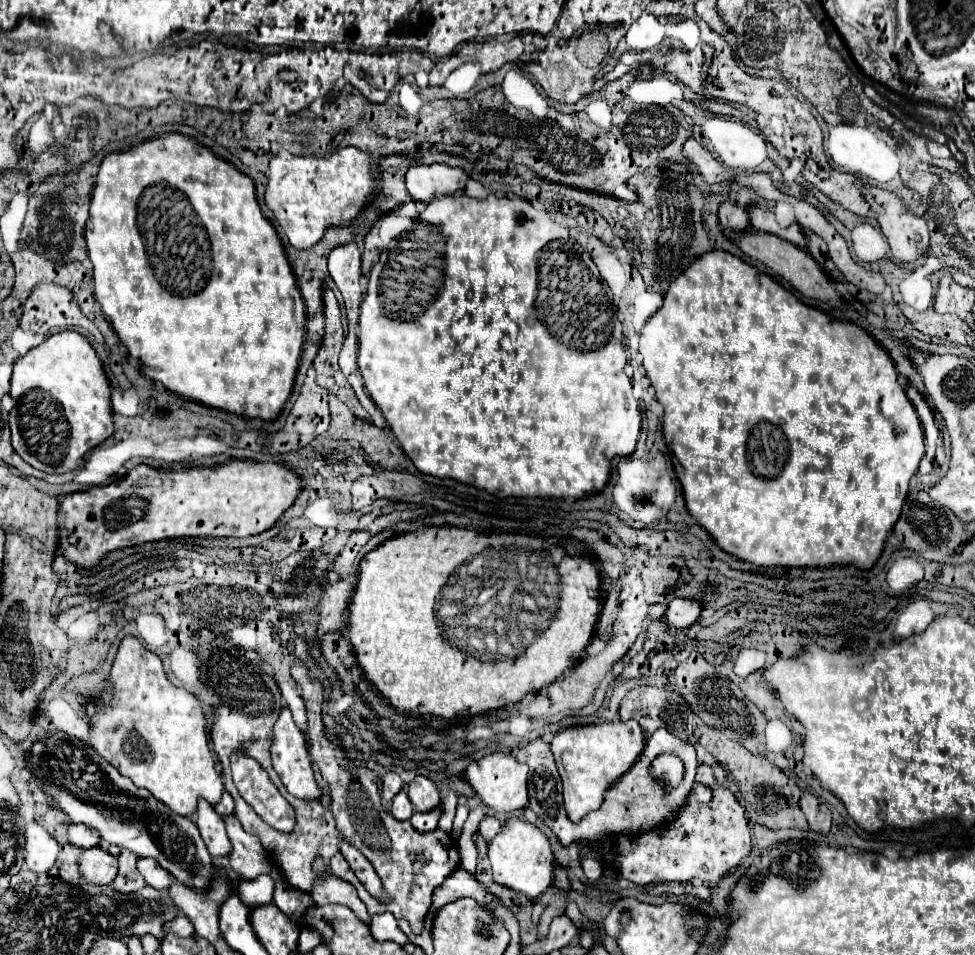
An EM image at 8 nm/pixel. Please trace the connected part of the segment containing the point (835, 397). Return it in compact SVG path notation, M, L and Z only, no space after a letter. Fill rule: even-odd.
M712 251L712 253L706 253L702 257L698 257L668 289L668 293L664 295L664 305L656 311L656 315L652 315L644 329L642 329L642 335L640 335L640 355L644 359L644 369L646 369L646 375L656 391L656 399L662 403L664 407L664 417L662 417L662 433L664 433L664 441L666 441L666 447L672 455L672 465L674 465L674 471L676 471L676 477L678 481L682 483L682 493L684 493L684 501L686 501L686 509L688 513L698 521L698 525L702 525L710 535L712 539L716 541L716 545L720 549L724 549L726 553L742 559L742 561L748 561L748 563L754 563L754 565L762 565L762 567L834 567L834 565L854 565L862 571L868 571L876 565L878 557L882 555L884 551L884 543L886 543L886 537L888 533L892 531L892 527L896 525L898 517L900 517L900 511L902 511L902 505L904 505L904 499L906 499L906 493L908 493L910 479L912 475L916 473L918 469L918 463L920 459L924 457L924 437L922 437L922 429L920 429L920 421L916 417L916 411L912 409L912 403L908 401L902 385L898 383L898 375L896 375L896 369L888 357L888 353L876 345L876 341L860 327L856 327L854 323L844 323L844 321L832 321L828 319L826 313L818 311L818 309L812 309L812 307L806 307L804 303L800 303L790 291L786 291L784 287L774 278L767 274L759 274L746 265L744 261L740 261L738 257L730 255L730 253L724 253L724 251Z

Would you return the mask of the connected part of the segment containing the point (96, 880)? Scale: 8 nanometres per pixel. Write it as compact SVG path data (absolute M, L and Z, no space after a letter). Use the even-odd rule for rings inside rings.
M92 847L82 853L82 877L94 885L110 885L118 875L118 861L102 847Z

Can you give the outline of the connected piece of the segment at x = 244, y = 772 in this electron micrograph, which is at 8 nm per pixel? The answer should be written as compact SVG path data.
M238 753L236 757L232 757L232 777L240 795L254 807L260 819L264 819L278 831L292 831L292 825L296 823L292 807L274 787L268 773L264 773L264 769L256 765L256 761L244 757L244 753Z

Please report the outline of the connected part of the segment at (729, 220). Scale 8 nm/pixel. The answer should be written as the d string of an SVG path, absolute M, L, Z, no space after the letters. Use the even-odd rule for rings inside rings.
M722 203L720 211L718 211L718 221L722 225L724 231L732 233L742 233L748 229L750 221L748 221L748 213L746 209L738 209L734 203Z

